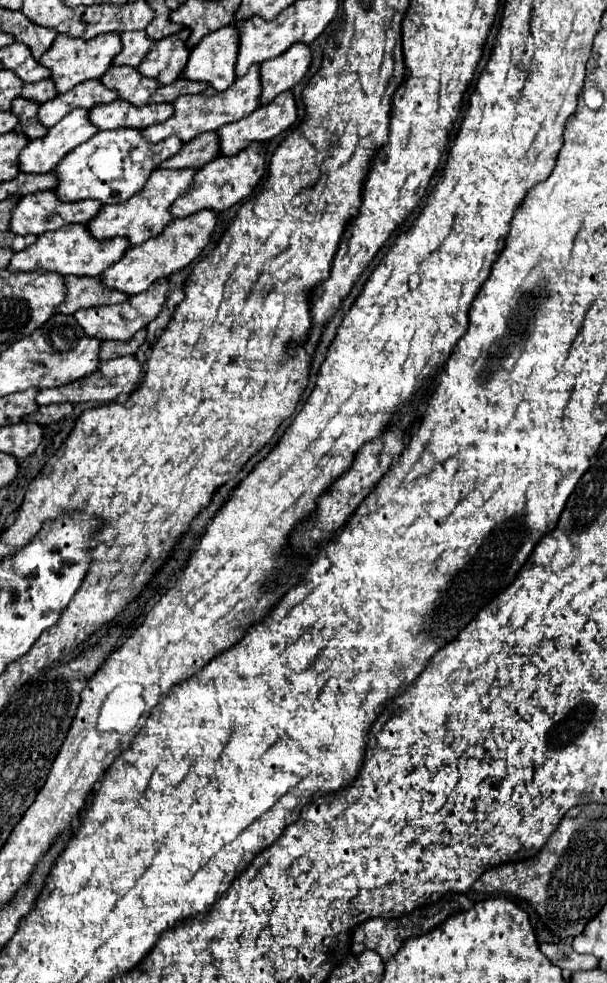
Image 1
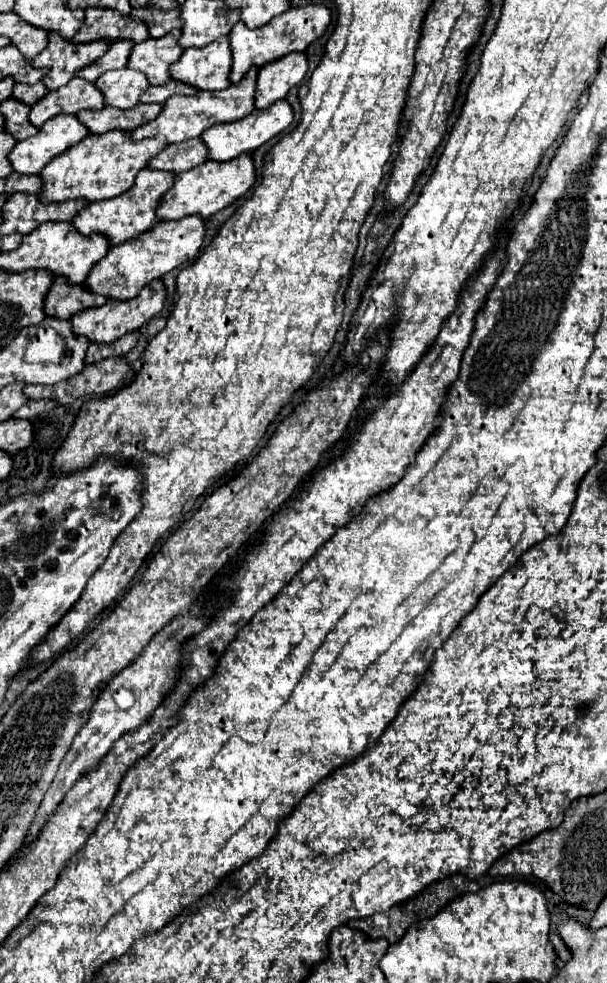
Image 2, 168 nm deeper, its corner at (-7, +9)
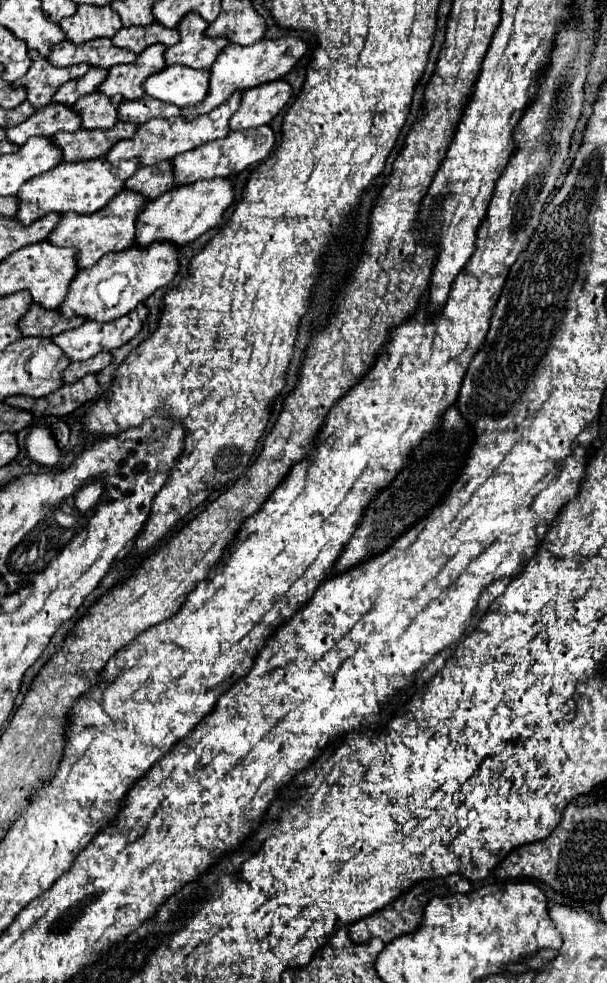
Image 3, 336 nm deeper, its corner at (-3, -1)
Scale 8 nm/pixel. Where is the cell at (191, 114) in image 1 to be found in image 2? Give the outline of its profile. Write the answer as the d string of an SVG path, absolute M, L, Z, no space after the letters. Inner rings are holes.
M249 70L245 74L245 78L241 78L241 82L231 84L225 90L219 92L207 92L207 90L199 90L195 96L179 96L173 94L169 100L165 100L161 114L147 122L141 124L135 132L133 132L133 140L143 140L143 138L153 138L163 134L171 144L173 142L183 142L189 138L197 138L201 136L207 128L221 124L221 122L235 122L245 118L247 114L253 112L253 94L255 94L255 86L257 86L257 72L259 70Z

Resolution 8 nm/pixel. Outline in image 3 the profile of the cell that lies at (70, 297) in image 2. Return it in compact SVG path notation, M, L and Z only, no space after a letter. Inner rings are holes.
M31 304L27 314L19 320L19 330L23 336L57 336L65 330L79 328L85 322L85 318L61 318L57 310L43 310L37 304Z

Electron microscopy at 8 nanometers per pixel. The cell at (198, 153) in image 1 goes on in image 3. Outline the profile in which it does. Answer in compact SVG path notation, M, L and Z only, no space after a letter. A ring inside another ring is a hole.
M163 162L163 164L157 164L157 166L141 166L125 182L125 190L133 190L137 194L143 194L147 200L157 198L171 188L173 188L171 162Z

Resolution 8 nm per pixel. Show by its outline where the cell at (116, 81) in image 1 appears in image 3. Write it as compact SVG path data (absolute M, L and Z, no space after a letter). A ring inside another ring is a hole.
M91 92L73 104L73 110L81 116L83 130L111 128L117 122L117 106L101 92Z

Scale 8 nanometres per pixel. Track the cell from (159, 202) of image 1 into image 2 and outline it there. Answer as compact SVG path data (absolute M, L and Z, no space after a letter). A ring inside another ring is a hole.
M143 168L133 184L133 190L127 190L125 194L111 198L111 200L101 200L101 202L91 202L87 208L83 208L73 224L77 226L77 230L85 236L97 232L97 234L105 234L109 238L109 242L113 242L113 246L123 244L127 240L137 238L139 234L151 230L157 224L157 204L161 202L161 198L165 196L165 192L173 186L175 182L175 174L169 172L161 172L161 170L149 170Z

